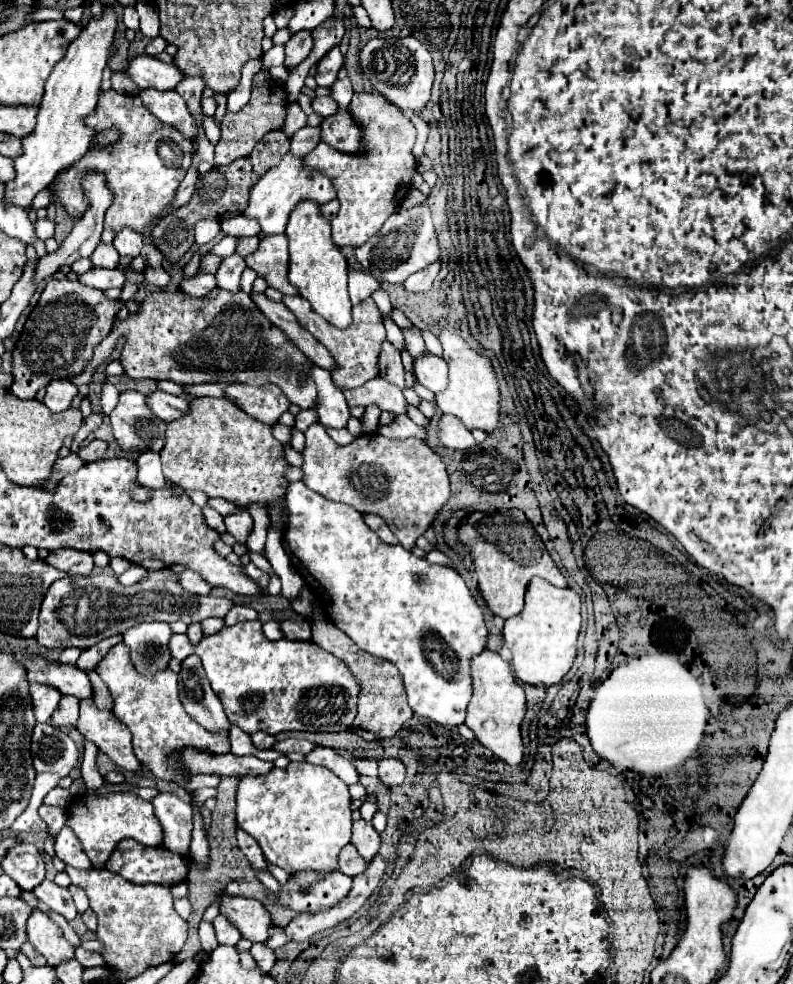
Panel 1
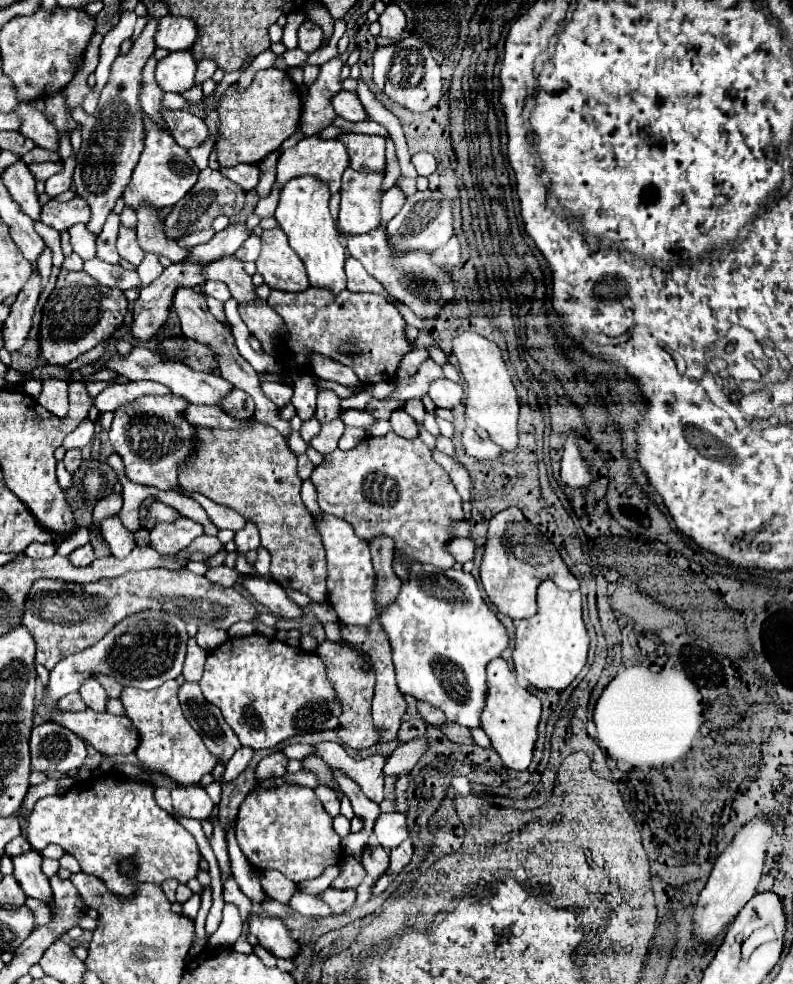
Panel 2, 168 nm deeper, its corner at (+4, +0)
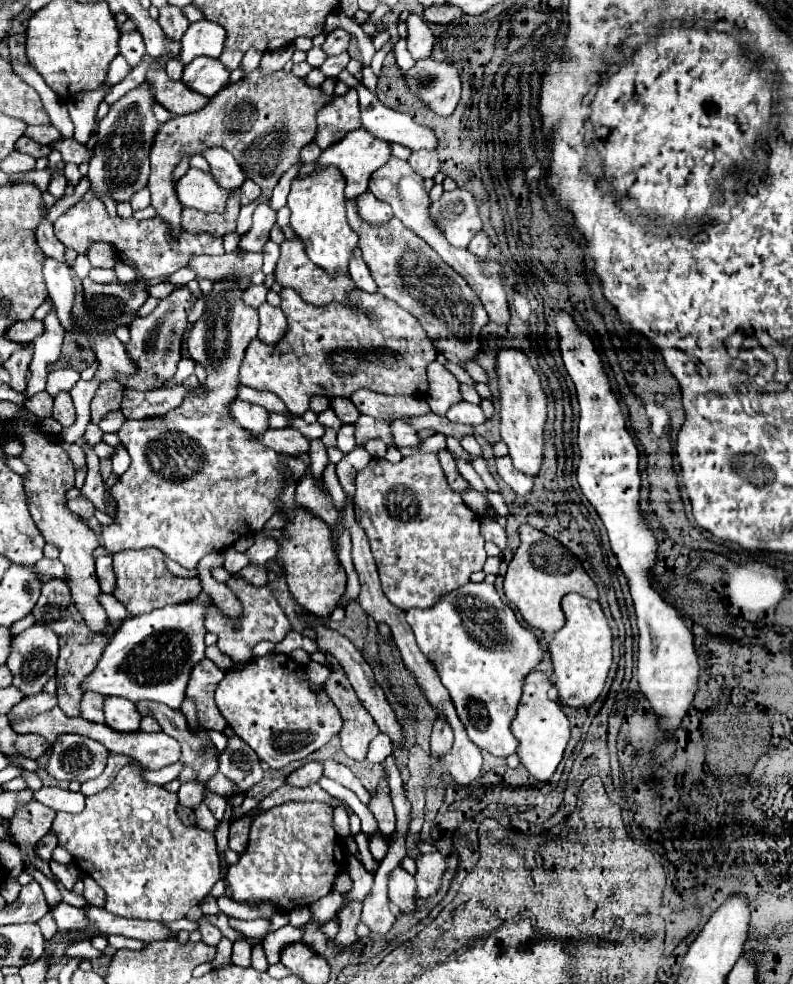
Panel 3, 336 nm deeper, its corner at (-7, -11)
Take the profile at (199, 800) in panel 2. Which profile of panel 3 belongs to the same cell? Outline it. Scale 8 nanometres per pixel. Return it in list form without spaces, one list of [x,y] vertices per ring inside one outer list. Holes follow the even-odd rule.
[[[187,781],[179,789],[179,803],[183,807],[195,809],[203,801],[203,797],[205,797],[205,787],[199,781]]]

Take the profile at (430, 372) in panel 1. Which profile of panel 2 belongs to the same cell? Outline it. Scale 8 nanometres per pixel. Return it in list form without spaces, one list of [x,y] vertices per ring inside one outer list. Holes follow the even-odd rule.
[[[438,378],[430,384],[428,388],[428,396],[434,400],[436,406],[440,408],[454,408],[462,402],[464,398],[464,390],[460,384],[448,380],[448,378]]]

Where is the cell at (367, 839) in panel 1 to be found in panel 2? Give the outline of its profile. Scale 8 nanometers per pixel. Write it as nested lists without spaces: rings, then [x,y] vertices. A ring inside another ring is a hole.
[[[370,844],[362,850],[360,862],[372,880],[378,880],[388,868],[388,850],[380,844]]]

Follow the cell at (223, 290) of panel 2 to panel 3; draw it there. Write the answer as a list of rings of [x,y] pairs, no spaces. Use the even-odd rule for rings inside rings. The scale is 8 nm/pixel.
[[[251,285],[245,293],[243,293],[243,301],[251,307],[259,307],[261,303],[265,303],[265,297],[267,297],[267,291],[269,287],[265,285]]]

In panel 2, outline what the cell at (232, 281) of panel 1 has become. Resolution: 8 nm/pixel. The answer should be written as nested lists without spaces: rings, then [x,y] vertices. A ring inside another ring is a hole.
[[[250,234],[250,236],[244,240],[244,244],[236,250],[234,258],[246,262],[246,260],[256,260],[258,254],[260,254],[260,238],[256,238],[254,234]]]

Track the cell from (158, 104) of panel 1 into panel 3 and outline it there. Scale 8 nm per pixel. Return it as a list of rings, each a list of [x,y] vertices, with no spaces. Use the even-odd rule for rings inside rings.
[[[221,147],[207,149],[207,151],[203,153],[203,157],[209,161],[211,173],[215,173],[215,179],[217,179],[223,187],[239,189],[239,187],[247,181],[247,175],[245,175],[243,169],[237,165],[237,161],[235,161],[227,151],[223,151]]]

